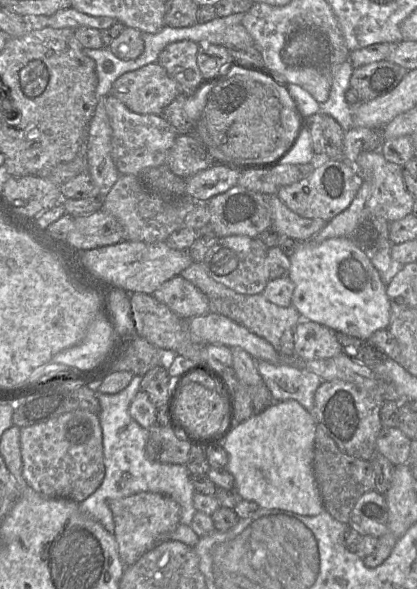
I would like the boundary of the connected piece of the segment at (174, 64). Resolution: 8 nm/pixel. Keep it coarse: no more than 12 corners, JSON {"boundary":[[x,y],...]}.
{"boundary":[[198,43],[167,45],[157,63],[188,92],[203,77]]}

